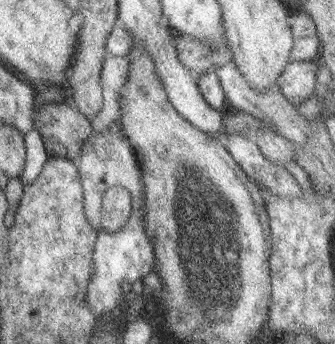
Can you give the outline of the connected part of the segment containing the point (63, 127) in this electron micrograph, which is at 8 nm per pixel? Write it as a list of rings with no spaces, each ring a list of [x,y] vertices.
[[[51,103],[36,109],[33,128],[40,131],[50,157],[76,161],[92,132],[92,123],[71,103]]]

